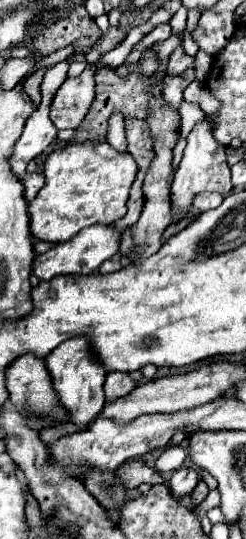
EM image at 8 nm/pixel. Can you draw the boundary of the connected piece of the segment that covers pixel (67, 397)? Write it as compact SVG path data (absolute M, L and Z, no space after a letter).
M75 336L63 344L59 344L47 358L45 358L45 368L53 380L53 388L59 396L61 406L67 412L65 422L71 422L79 428L87 428L103 410L105 406L105 392L103 392L103 382L105 382L105 368L95 360L95 356L89 350L89 340L85 336Z

